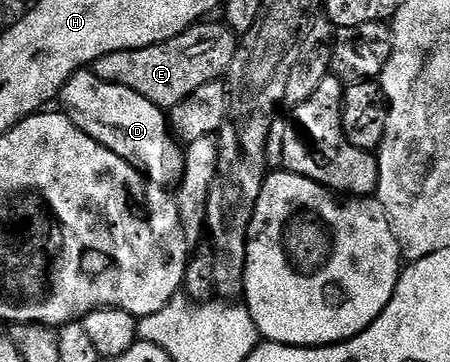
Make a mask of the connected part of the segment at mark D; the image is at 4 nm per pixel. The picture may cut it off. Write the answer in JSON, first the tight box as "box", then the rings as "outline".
{"box":[60,70,186,190],"outline":[[[83,70],[75,72],[62,88],[60,108],[79,130],[88,134],[88,138],[124,158],[124,162],[141,172],[149,183],[167,190],[182,183],[186,165],[183,145],[170,131],[167,113],[148,102],[144,94],[136,94],[136,90],[128,90],[128,86],[109,84],[94,71]]]}

